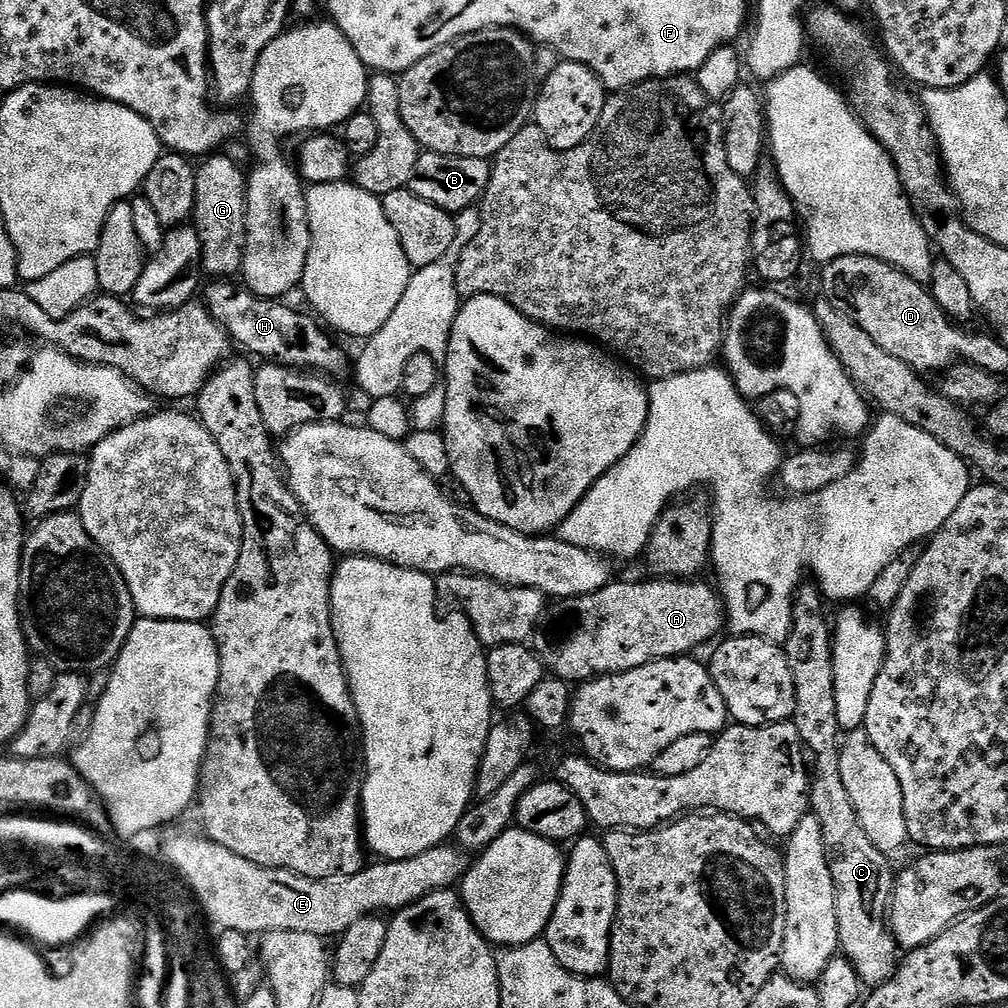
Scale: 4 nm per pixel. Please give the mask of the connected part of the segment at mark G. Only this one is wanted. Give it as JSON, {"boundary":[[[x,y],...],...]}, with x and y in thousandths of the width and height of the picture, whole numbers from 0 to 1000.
{"boundary":[[[222,153],[207,154],[195,166],[192,225],[200,240],[201,269],[205,273],[207,270],[210,276],[230,276],[242,264],[246,239],[246,177],[243,168],[238,168],[228,156],[218,154]]]}

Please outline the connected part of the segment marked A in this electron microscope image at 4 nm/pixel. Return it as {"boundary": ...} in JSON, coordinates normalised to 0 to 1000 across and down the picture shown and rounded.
{"boundary":[[[694,573],[642,574],[632,579],[608,577],[589,589],[549,598],[538,623],[540,640],[534,643],[541,664],[553,675],[589,675],[592,671],[629,665],[650,655],[666,655],[668,651],[689,648],[689,643],[696,642],[701,635],[709,636],[715,630],[713,627],[719,622],[720,608],[715,588],[707,580],[706,584]]]}

